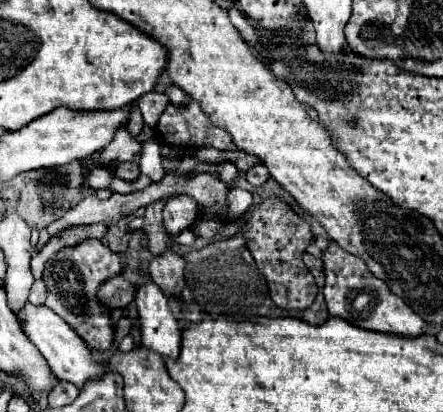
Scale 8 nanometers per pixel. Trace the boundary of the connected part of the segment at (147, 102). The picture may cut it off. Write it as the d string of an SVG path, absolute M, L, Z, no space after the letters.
M147 92L145 96L141 96L137 100L137 104L143 112L143 120L145 120L143 132L137 136L139 142L153 136L153 122L157 122L157 114L161 114L161 110L165 110L165 102L169 102L169 98L165 94L159 94L159 92Z

